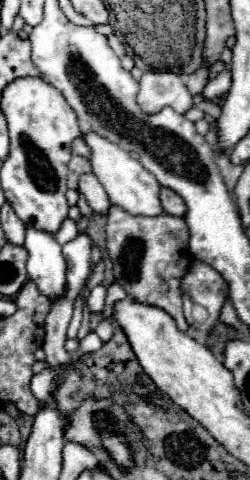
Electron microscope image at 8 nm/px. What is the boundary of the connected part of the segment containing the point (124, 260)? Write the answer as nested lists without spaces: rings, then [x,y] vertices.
[[[112,206],[108,210],[108,222],[106,222],[106,244],[108,244],[108,254],[112,258],[112,264],[114,264],[114,280],[126,290],[126,294],[132,300],[152,304],[152,306],[166,310],[176,320],[176,326],[182,332],[186,332],[190,326],[184,318],[182,290],[180,290],[182,278],[186,276],[186,272],[190,268],[190,260],[192,260],[192,254],[188,250],[188,226],[186,226],[186,222],[182,218],[176,218],[176,216],[154,216],[154,218],[132,216],[132,214],[124,214],[124,210]]]

